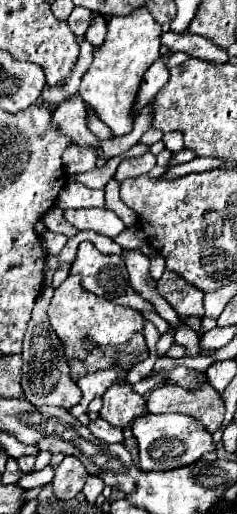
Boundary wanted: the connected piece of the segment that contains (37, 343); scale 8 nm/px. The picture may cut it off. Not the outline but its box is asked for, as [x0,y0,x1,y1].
[21,288,81,408]

